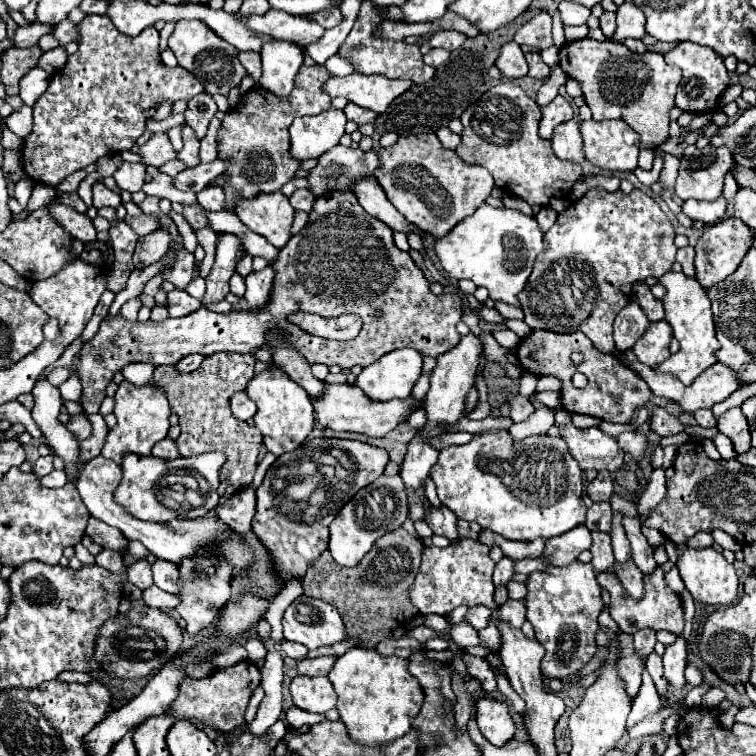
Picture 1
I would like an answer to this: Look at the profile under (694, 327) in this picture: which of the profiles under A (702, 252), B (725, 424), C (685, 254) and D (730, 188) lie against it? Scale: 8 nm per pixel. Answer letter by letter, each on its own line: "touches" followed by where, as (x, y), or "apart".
A: touches (700, 283)
B: apart
C: touches (686, 274)
D: apart

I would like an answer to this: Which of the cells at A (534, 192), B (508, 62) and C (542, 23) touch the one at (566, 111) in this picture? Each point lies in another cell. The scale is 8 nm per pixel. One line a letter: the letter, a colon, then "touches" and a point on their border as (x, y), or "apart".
A: touches (538, 127)
B: apart
C: apart

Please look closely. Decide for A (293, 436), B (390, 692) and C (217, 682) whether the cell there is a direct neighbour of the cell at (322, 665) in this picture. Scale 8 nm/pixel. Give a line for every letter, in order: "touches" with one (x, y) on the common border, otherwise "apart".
A: apart
B: touches (331, 667)
C: apart

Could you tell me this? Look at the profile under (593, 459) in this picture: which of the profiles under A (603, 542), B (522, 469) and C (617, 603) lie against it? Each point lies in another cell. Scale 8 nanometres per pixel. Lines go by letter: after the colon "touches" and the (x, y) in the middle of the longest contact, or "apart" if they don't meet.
A: apart
B: touches (572, 455)
C: apart

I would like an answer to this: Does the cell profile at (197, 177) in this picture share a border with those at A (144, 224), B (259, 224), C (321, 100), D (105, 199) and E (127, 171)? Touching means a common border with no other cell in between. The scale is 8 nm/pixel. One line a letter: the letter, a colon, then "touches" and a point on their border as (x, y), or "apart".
A: apart
B: apart
C: touches (228, 164)
D: apart
E: apart

